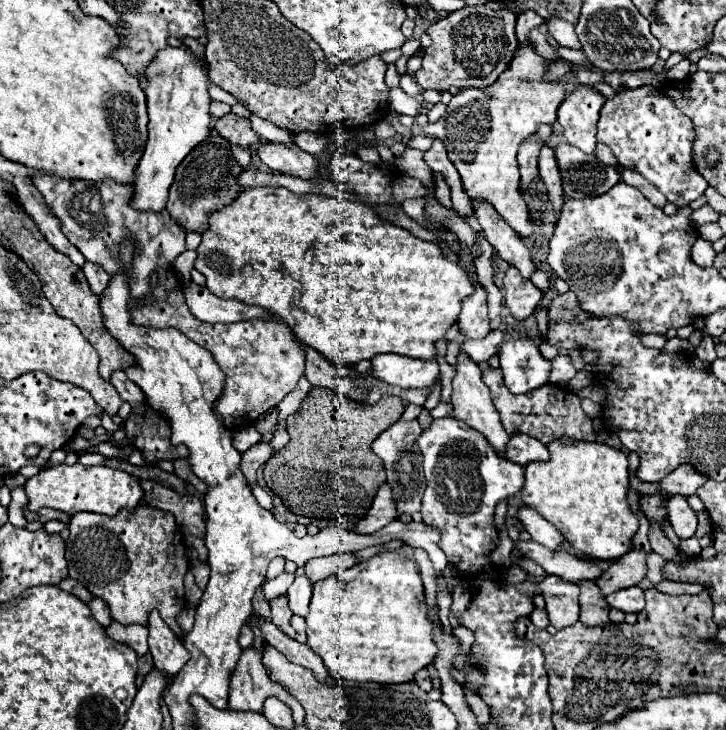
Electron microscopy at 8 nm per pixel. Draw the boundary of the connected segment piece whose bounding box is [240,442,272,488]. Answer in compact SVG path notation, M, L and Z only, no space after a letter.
M258 442L254 444L248 452L242 454L242 464L240 464L240 468L242 468L242 474L246 476L250 488L256 484L256 472L258 472L258 468L260 468L270 456L272 456L272 446L270 446L268 442Z

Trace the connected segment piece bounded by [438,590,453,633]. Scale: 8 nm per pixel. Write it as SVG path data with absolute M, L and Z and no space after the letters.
M442 590L442 594L438 596L438 600L440 600L440 614L442 614L442 620L444 620L444 626L446 626L446 630L448 630L448 632L453 633L453 629L448 619L450 604L452 604L452 596L448 594L448 590Z

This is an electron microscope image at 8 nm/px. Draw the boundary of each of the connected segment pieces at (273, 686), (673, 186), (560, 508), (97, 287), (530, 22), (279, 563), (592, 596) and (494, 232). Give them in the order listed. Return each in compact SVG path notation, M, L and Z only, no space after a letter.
M256 648L244 650L244 654L238 660L238 666L234 670L232 682L230 682L230 700L228 700L230 710L260 712L262 702L268 696L280 698L290 708L292 708L292 704L298 704L282 684L276 684L274 680L268 678L260 660L262 660L260 650L256 650Z
M654 86L626 88L606 100L600 110L596 134L598 142L612 150L618 166L640 172L668 198L668 202L674 202L678 208L700 198L708 188L708 182L704 176L696 174L692 164L694 136L692 120L676 108L672 98L666 98L664 92Z
M554 440L548 444L550 460L530 462L526 466L526 482L522 488L522 502L536 510L544 520L554 524L564 538L582 554L600 560L616 560L630 550L632 536L638 530L638 518L626 502L628 494L628 460L622 450L600 442L584 440Z
M86 262L82 270L84 270L84 274L86 274L86 280L88 280L92 292L94 292L96 296L100 296L102 290L106 288L108 280L110 280L110 274L106 274L104 268L100 268L100 264L92 264L92 262Z
M526 10L526 12L522 12L522 14L518 14L518 22L516 22L516 34L518 34L518 40L520 40L520 44L532 44L530 40L528 40L528 30L530 28L534 28L534 26L540 26L544 22L544 18L538 14L538 12L534 12L534 10Z
M276 557L272 562L270 562L270 566L267 568L266 578L267 580L274 580L276 576L280 576L282 572L284 572L284 566L286 566L286 558Z
M584 580L578 582L580 586L580 622L584 626L604 626L610 624L608 618L608 602L602 596L600 588L596 586L596 582Z
M484 200L470 202L486 240L494 246L498 256L504 258L508 264L514 264L524 278L530 278L530 274L534 272L534 262L530 260L530 252L524 246L522 238L516 236L516 232L512 232L506 220L500 220L500 216L496 216L496 210L490 204L484 204Z

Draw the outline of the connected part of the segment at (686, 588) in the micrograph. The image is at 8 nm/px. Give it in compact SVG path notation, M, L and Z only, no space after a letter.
M662 580L660 584L656 584L656 588L664 594L700 594L702 586L700 584L690 584L690 582L670 582L670 580Z

